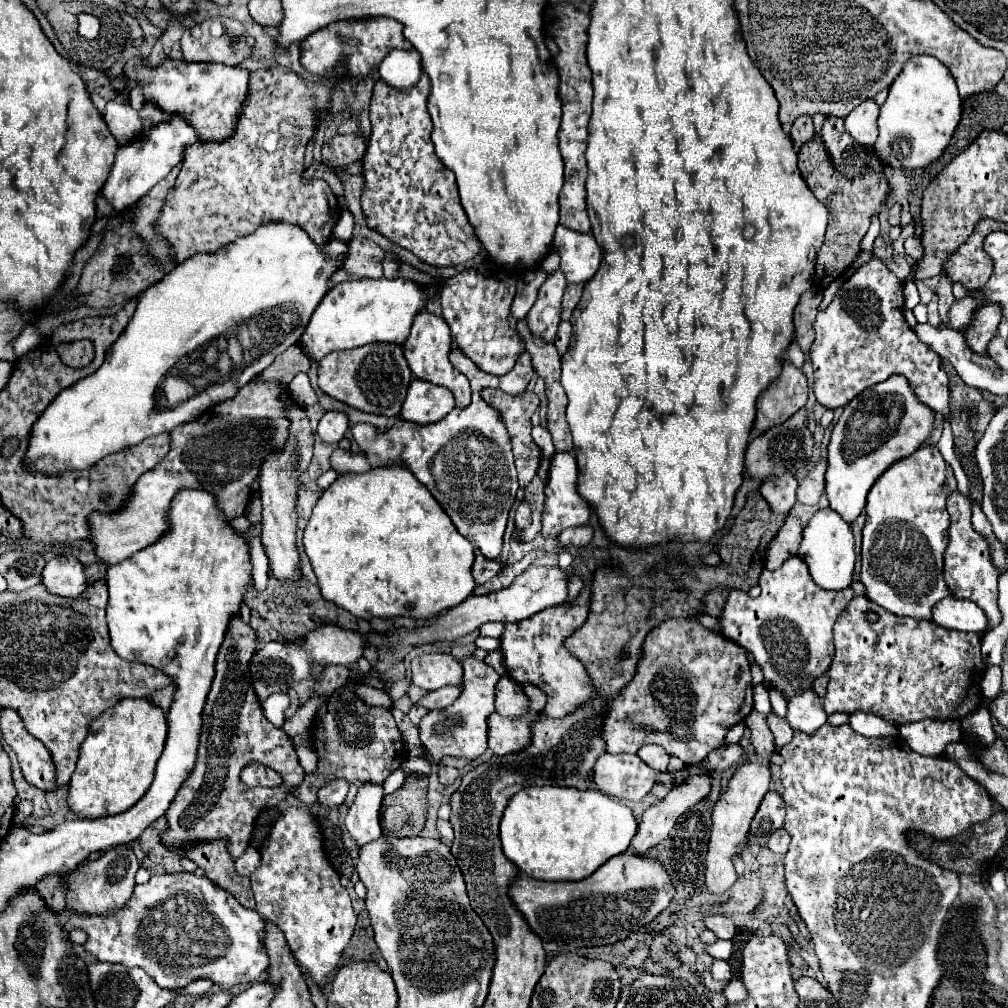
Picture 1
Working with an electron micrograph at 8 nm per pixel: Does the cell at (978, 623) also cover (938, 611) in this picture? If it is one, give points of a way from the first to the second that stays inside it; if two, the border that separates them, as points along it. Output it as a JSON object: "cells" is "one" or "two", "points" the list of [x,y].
{"cells":"one","points":[[977,618]]}

